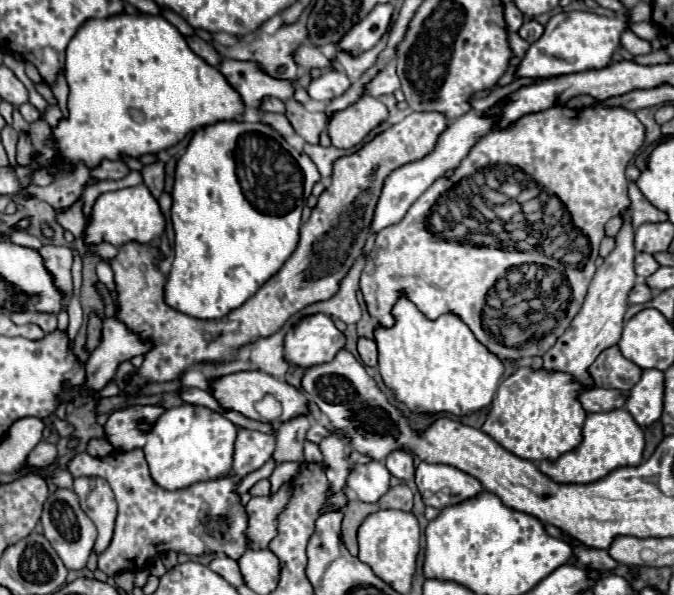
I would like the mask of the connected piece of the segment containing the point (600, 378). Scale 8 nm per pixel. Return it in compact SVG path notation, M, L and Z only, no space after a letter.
M617 346L603 350L587 372L591 372L593 388L615 388L623 392L629 392L643 374L643 370L637 364L631 364Z

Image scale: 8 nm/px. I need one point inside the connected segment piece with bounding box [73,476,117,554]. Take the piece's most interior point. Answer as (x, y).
(97, 500)

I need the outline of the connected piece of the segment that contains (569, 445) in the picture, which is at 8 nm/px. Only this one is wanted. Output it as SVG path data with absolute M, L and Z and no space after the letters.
M521 366L499 382L481 430L519 458L557 460L561 454L577 448L583 440L581 432L587 412L579 404L579 392L585 390L589 390L589 386L575 384L567 372Z

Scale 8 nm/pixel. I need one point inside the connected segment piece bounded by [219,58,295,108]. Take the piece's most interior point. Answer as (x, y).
(253, 84)

